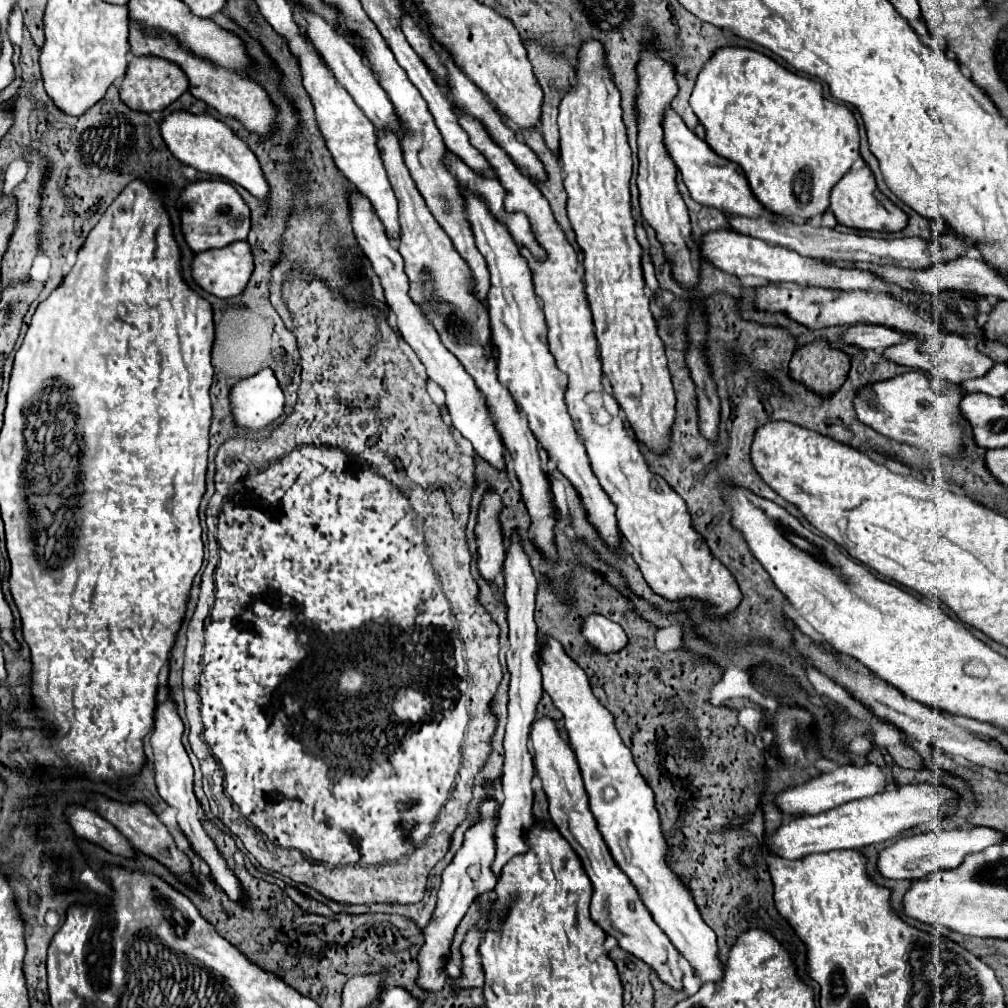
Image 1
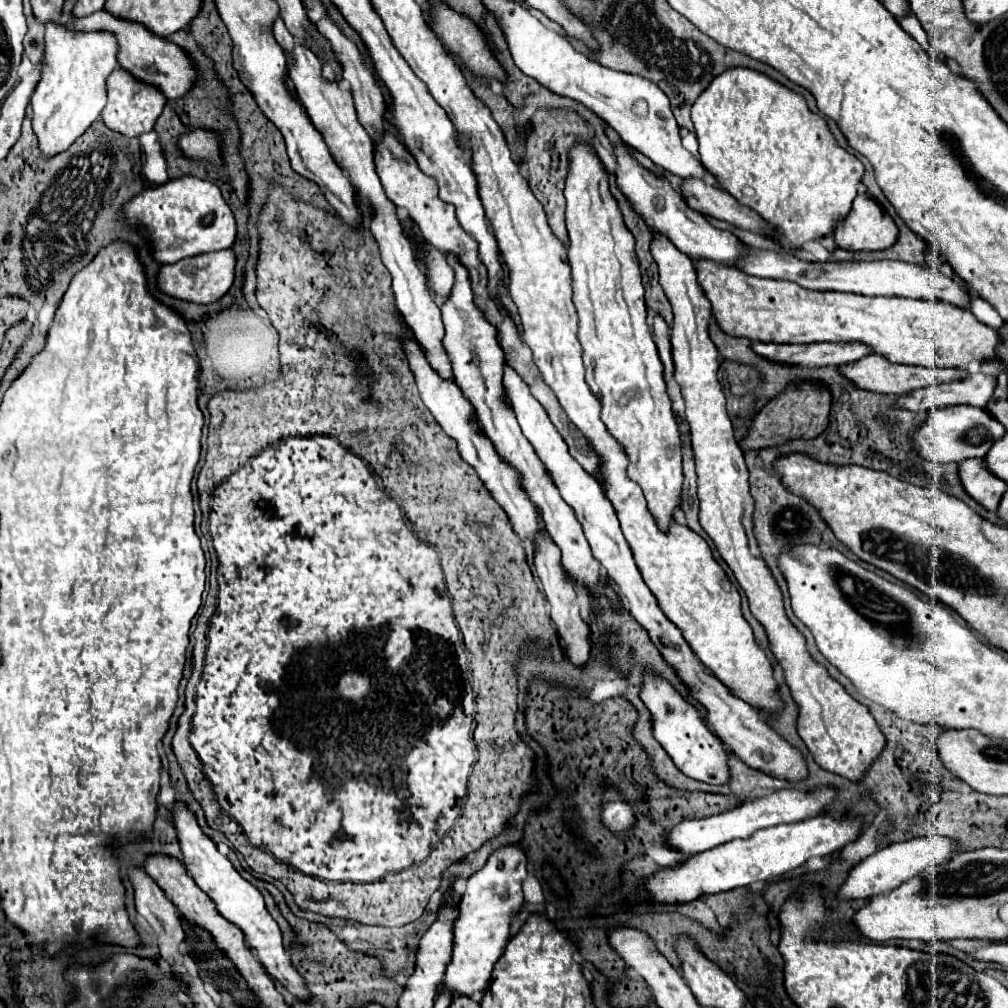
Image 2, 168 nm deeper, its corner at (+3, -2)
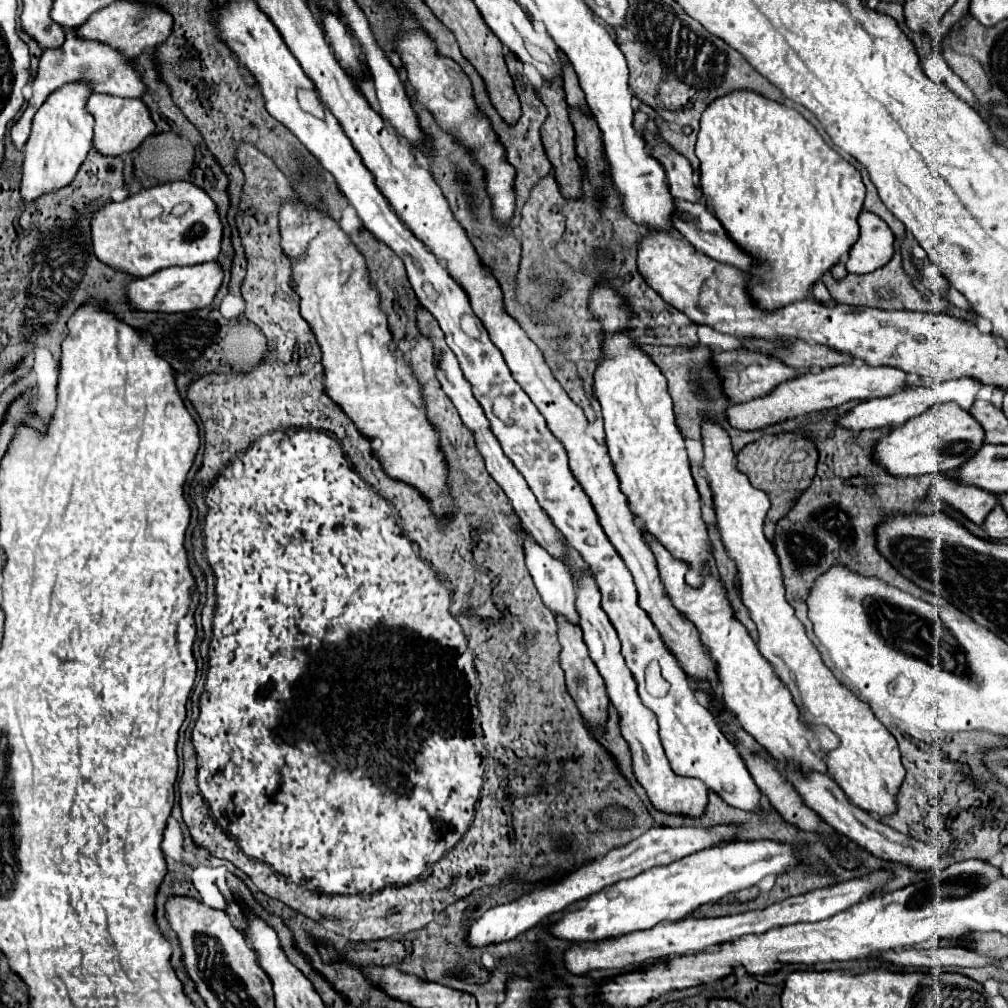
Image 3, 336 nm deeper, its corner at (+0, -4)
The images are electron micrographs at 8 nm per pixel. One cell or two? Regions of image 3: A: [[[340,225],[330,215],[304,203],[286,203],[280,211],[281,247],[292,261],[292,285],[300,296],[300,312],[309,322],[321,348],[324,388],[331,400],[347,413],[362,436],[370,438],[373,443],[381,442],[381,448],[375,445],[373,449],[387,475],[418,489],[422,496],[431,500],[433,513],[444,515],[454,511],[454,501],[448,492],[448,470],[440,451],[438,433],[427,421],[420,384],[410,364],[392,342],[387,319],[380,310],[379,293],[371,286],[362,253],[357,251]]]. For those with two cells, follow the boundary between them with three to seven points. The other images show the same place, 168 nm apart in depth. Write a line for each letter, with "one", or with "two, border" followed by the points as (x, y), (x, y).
A: one

